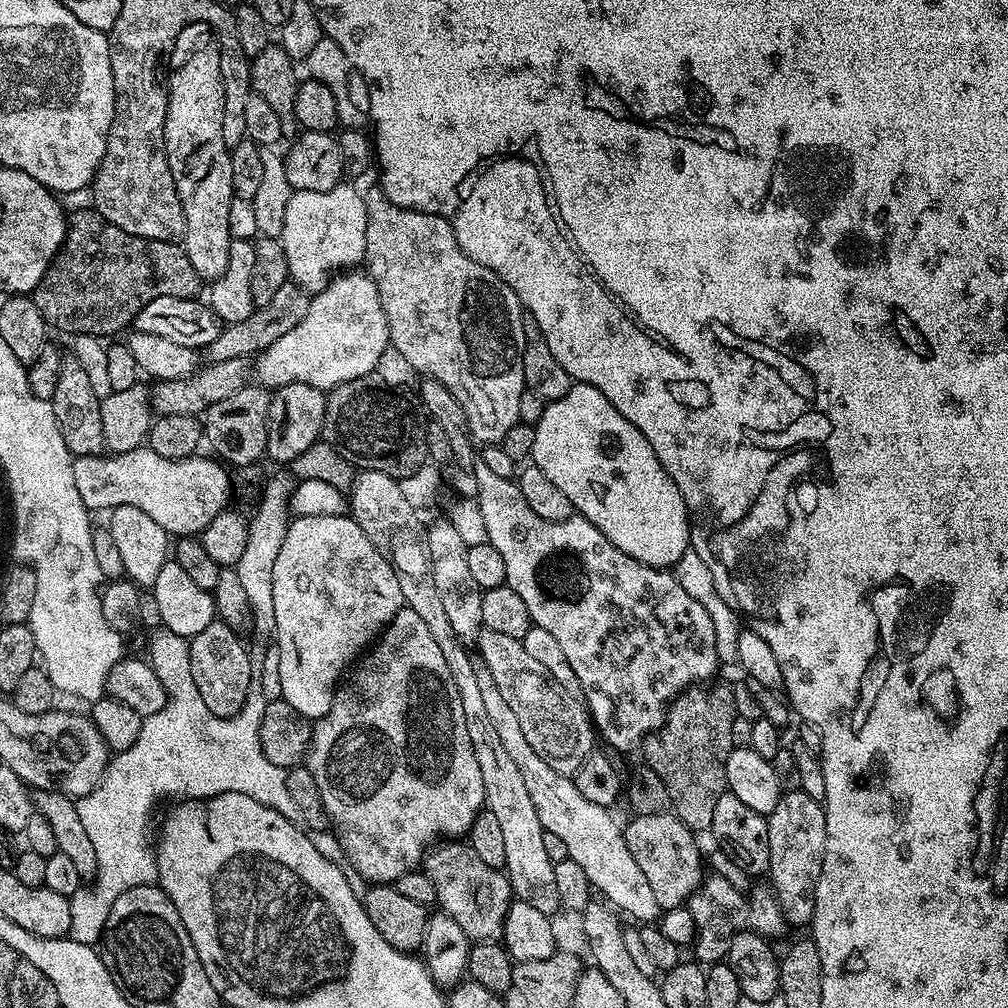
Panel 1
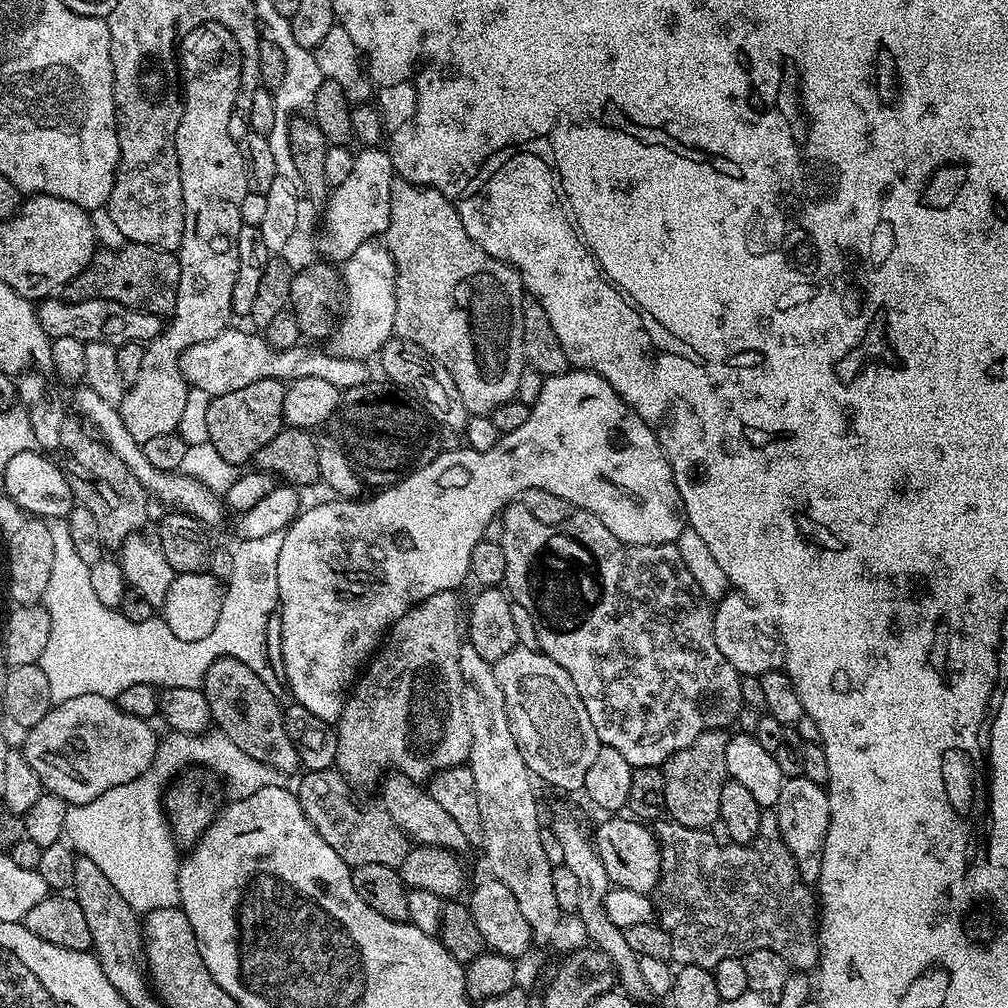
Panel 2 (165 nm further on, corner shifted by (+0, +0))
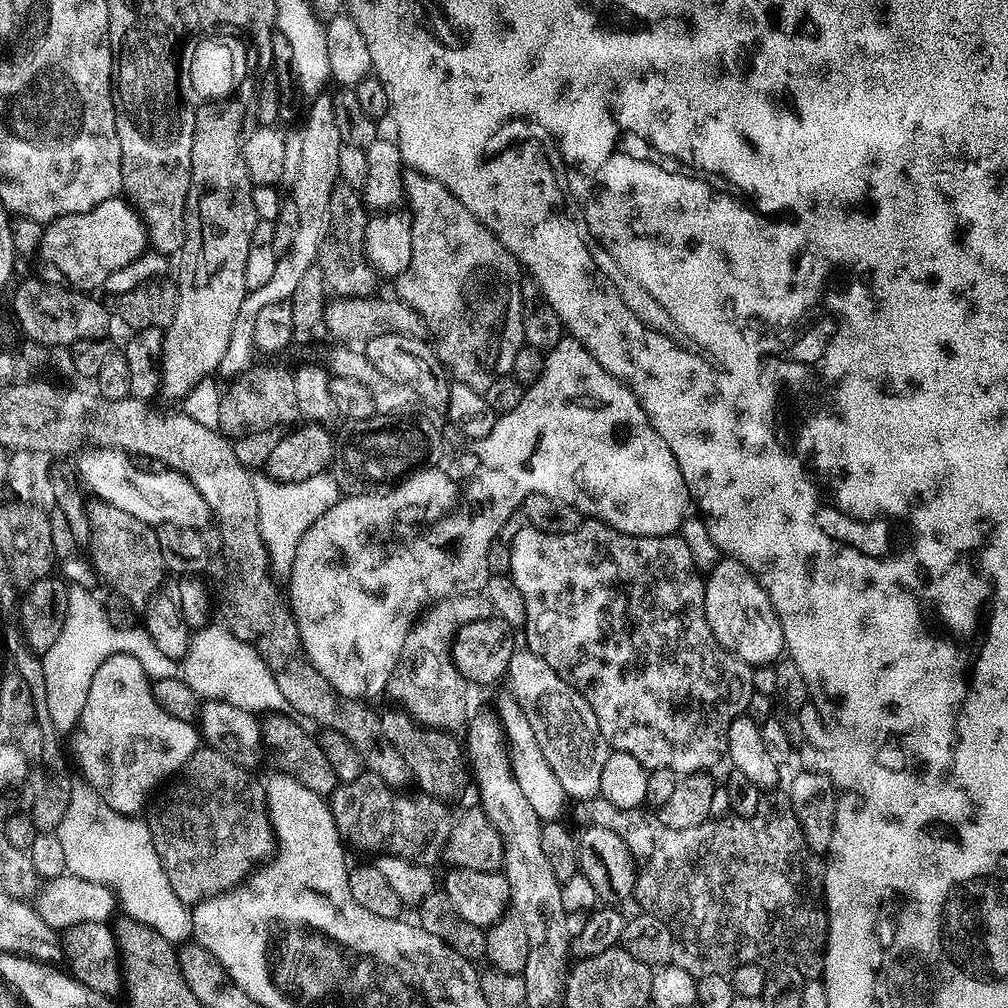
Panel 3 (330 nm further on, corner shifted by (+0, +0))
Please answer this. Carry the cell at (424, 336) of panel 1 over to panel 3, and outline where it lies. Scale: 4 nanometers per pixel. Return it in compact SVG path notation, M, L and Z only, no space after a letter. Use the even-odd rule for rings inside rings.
M405 171L403 199L406 204L408 200L406 208L412 217L412 249L410 250L410 266L406 266L406 270L401 276L395 277L395 295L410 305L424 320L427 331L434 341L436 355L439 356L440 361L444 363L444 367L448 369L449 373L459 383L470 386L475 392L484 392L496 379L511 373L518 350L525 347L524 327L522 326L524 307L520 297L520 282L522 279L520 263L512 257L510 250L506 250L506 246L502 246L502 242L498 242L498 238L490 229L482 226L482 222L478 222L478 218L474 218L474 214L470 214L470 210L466 210L466 206L462 206L462 202L458 202L458 198L454 198L454 194L450 194L450 190L446 190L446 186L442 186L442 182L438 182L421 172Z

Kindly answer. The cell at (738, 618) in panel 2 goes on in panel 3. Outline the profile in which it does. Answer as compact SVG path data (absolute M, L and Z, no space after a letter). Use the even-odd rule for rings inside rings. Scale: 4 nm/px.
M722 558L712 567L704 581L704 605L706 606L706 622L710 622L710 630L714 638L718 638L718 642L727 652L732 652L738 658L742 658L742 662L753 666L759 666L759 664L772 666L785 655L784 635L778 614L766 590L757 582L756 575L746 566L742 566L742 562Z

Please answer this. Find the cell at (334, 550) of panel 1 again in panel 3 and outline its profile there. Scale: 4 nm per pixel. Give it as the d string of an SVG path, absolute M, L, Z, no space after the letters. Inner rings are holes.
M571 338L562 339L558 342L558 346L547 349L544 369L540 377L533 384L525 387L522 402L514 410L497 415L494 430L486 434L486 438L473 440L467 446L453 451L452 454L453 456L438 461L433 468L421 467L387 490L367 492L361 496L344 496L309 525L306 532L302 534L302 540L298 542L292 569L286 578L288 584L286 600L292 615L296 618L300 647L304 649L314 670L318 670L318 674L322 674L322 678L326 678L326 682L330 682L330 686L343 699L364 702L369 699L367 696L376 696L379 692L381 695L385 691L388 679L392 676L397 661L400 660L400 651L406 642L406 634L416 623L425 606L444 600L448 596L461 596L471 592L480 594L487 589L490 575L487 568L487 550L497 540L499 530L505 525L506 520L522 508L524 499L530 494L547 494L549 498L558 498L558 502L570 502L570 506L577 508L585 518L600 520L604 524L609 524L614 530L631 536L677 535L693 507L686 478L682 478L682 470L674 454L670 454L670 446L662 442L662 434L654 430L638 398L622 380L610 375L582 345Z

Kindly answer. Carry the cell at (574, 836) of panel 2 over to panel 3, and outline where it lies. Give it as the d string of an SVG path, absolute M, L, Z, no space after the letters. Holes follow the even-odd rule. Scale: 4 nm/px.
M507 690L501 692L494 705L494 711L500 717L500 724L504 727L504 739L508 741L510 770L518 781L526 802L534 806L534 814L538 814L541 822L560 820L563 817L564 803L569 803L570 797L566 794L566 790L562 790L562 782L558 782L554 770L550 770L550 762L546 762L546 754L542 754L542 746L538 746L538 738L535 737L526 714L522 714L522 708L518 706L511 692Z

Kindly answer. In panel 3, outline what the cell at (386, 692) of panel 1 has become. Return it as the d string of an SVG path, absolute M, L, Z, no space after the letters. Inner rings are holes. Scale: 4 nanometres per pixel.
M471 592L435 601L406 634L400 660L388 679L386 696L400 700L404 707L401 709L425 728L456 730L460 723L461 727L470 716L469 685L452 661L452 640L463 624L478 622L490 615L493 615L492 604L484 594Z

